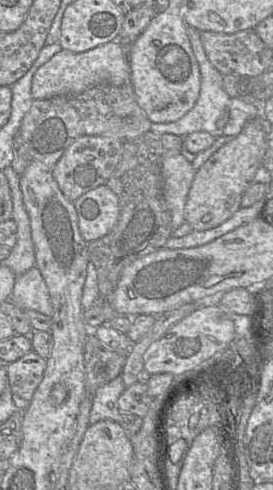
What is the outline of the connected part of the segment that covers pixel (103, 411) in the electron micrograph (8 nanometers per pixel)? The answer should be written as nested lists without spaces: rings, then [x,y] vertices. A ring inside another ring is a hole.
[[[120,375],[97,388],[92,400],[89,425],[101,420],[113,420],[121,423],[122,417],[121,410],[118,407],[118,398],[125,389],[125,384]]]

